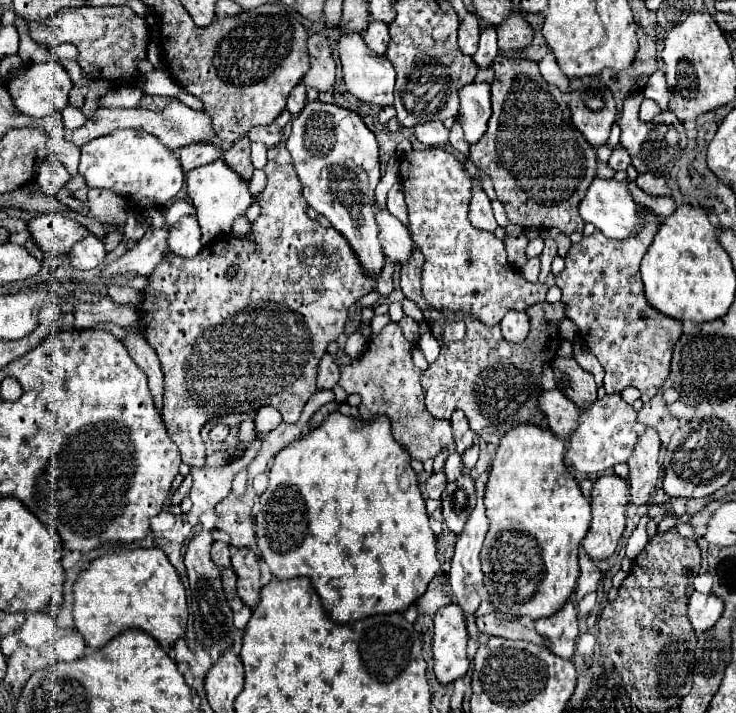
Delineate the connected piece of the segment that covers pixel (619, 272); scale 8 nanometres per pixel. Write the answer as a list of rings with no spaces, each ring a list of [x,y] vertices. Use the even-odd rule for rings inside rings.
[[[641,209],[637,215],[641,229],[627,239],[607,239],[595,231],[583,237],[581,243],[571,245],[565,269],[555,277],[555,285],[563,291],[561,301],[569,309],[569,319],[579,327],[581,339],[603,365],[607,395],[621,394],[625,387],[637,387],[641,401],[647,403],[659,393],[669,375],[673,347],[683,333],[683,323],[659,313],[645,299],[639,263],[659,229],[659,215],[651,209]]]

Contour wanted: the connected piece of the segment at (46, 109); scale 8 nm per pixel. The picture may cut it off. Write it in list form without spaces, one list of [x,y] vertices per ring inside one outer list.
[[[49,59],[45,63],[27,65],[23,75],[19,75],[15,81],[7,83],[7,91],[11,93],[11,99],[17,107],[17,111],[21,111],[29,117],[37,117],[37,119],[63,111],[65,105],[69,103],[69,91],[71,89],[73,89],[73,83],[69,79],[67,69],[55,59]]]

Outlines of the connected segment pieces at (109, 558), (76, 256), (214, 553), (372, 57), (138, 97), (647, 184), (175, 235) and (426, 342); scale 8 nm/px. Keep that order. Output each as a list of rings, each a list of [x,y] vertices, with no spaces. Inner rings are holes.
[[[157,547],[107,551],[93,559],[89,567],[79,573],[73,585],[73,597],[75,629],[91,649],[99,649],[129,627],[137,627],[155,637],[167,651],[187,629],[185,587],[165,553]]]
[[[95,235],[81,239],[69,251],[69,259],[75,269],[97,269],[105,263],[105,255],[107,255],[105,243]]]
[[[215,541],[211,547],[211,557],[215,561],[217,567],[231,567],[231,553],[229,553],[229,545],[223,541]]]
[[[343,33],[339,39],[339,53],[341,53],[341,65],[343,65],[343,79],[347,85],[347,91],[361,99],[363,103],[371,105],[393,105],[395,69],[389,63],[389,59],[373,53],[361,35],[357,33]]]
[[[123,87],[121,93],[107,93],[99,99],[99,107],[139,107],[145,93],[141,87]]]
[[[641,173],[635,183],[637,183],[637,187],[643,189],[647,195],[653,195],[653,197],[657,197],[657,195],[669,195],[669,189],[667,189],[663,177],[655,177],[655,175],[651,175],[651,173]]]
[[[195,215],[181,217],[181,221],[169,233],[169,251],[181,257],[195,257],[203,249],[201,227]]]
[[[429,331],[425,335],[421,335],[419,347],[421,347],[427,363],[435,363],[437,361],[437,357],[439,357],[439,343],[437,343],[437,339]]]

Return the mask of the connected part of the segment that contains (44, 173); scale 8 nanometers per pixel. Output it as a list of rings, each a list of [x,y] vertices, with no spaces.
[[[51,155],[51,157],[48,157],[39,165],[35,180],[38,185],[41,185],[41,189],[47,195],[55,197],[63,189],[63,185],[69,181],[69,177],[71,175],[65,169],[65,165]]]

